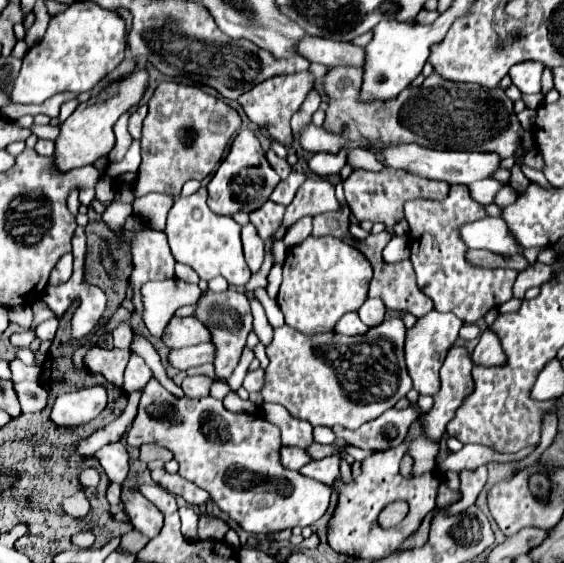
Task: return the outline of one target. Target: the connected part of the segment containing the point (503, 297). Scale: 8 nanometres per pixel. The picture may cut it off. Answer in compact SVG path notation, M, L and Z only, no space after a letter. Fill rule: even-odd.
M455 184L447 200L409 200L405 204L405 218L411 236L411 262L417 274L417 284L435 302L435 310L453 312L465 324L473 324L485 316L487 310L507 302L517 278L509 268L483 268L467 260L467 246L459 234L463 224L487 218L487 206L473 200L467 186Z

